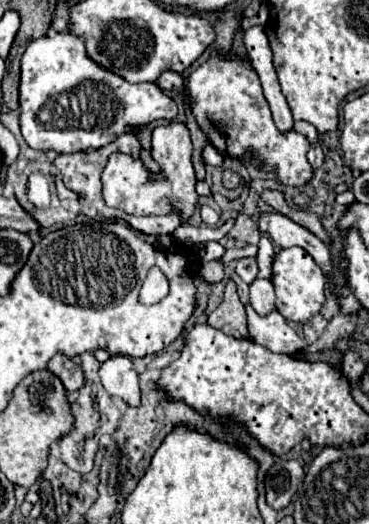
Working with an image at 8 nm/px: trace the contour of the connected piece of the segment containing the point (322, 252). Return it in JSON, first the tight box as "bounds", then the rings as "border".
{"bounds":[259,213,333,273],"border":[[[281,213],[261,215],[259,229],[263,233],[269,233],[269,237],[277,245],[281,245],[283,249],[285,247],[301,247],[301,249],[305,249],[315,259],[315,263],[323,269],[323,273],[333,273],[331,255],[329,255],[327,245],[319,237],[315,237],[311,231],[307,231],[305,227],[291,221],[289,217],[285,217]]]}

